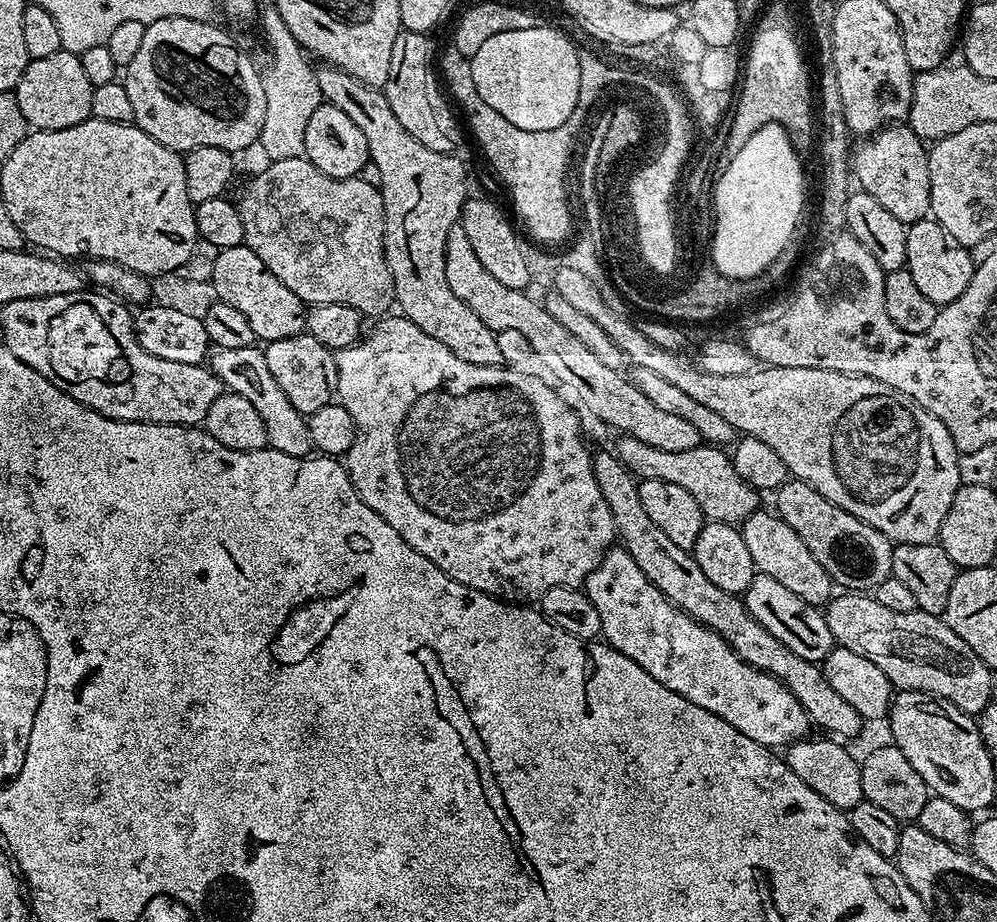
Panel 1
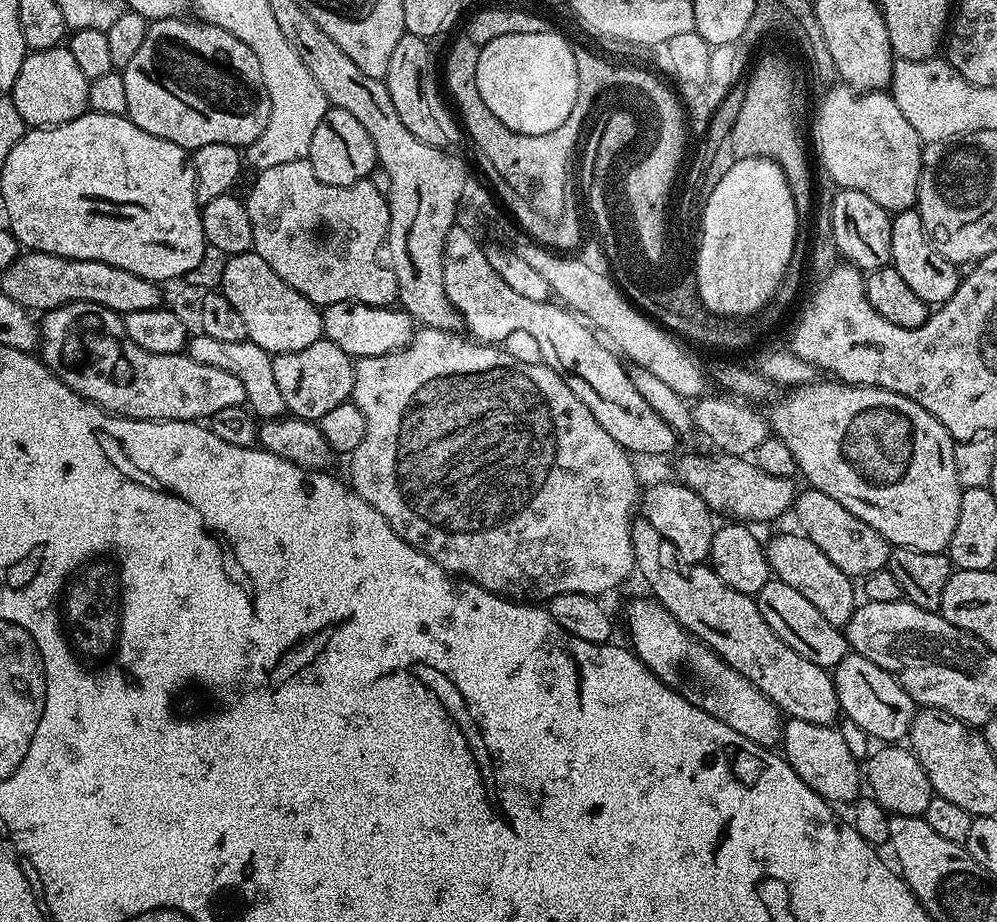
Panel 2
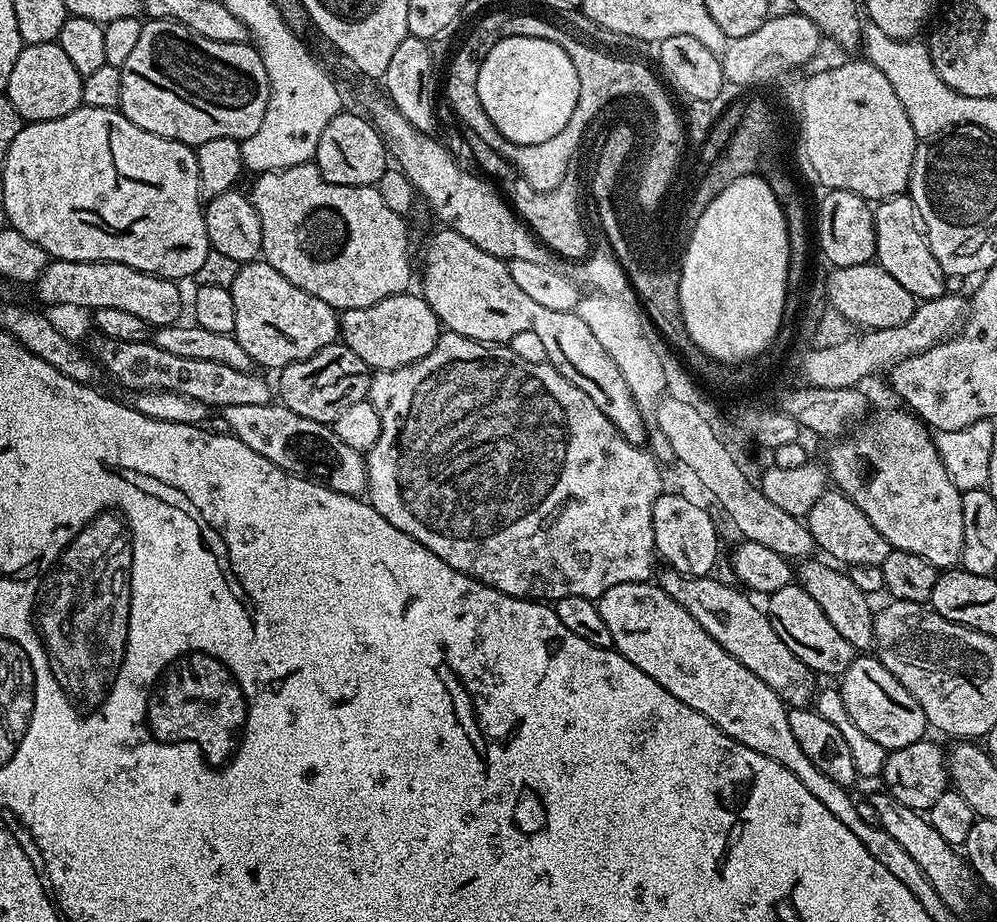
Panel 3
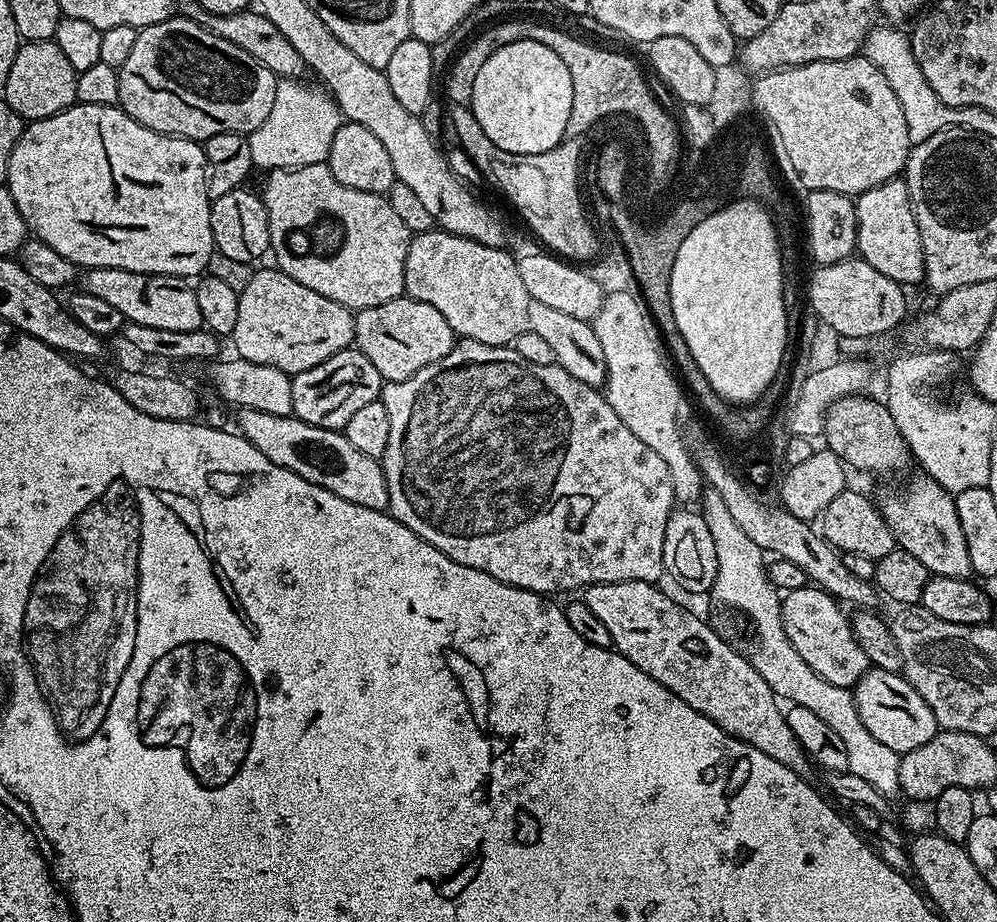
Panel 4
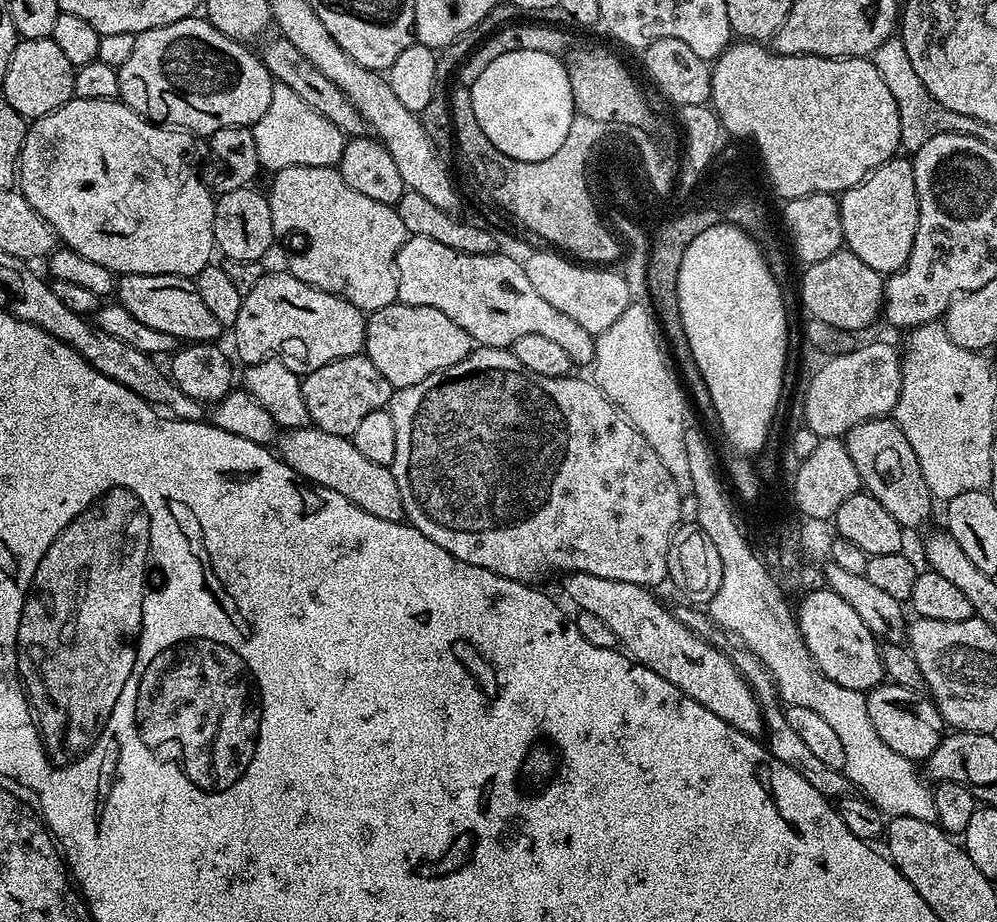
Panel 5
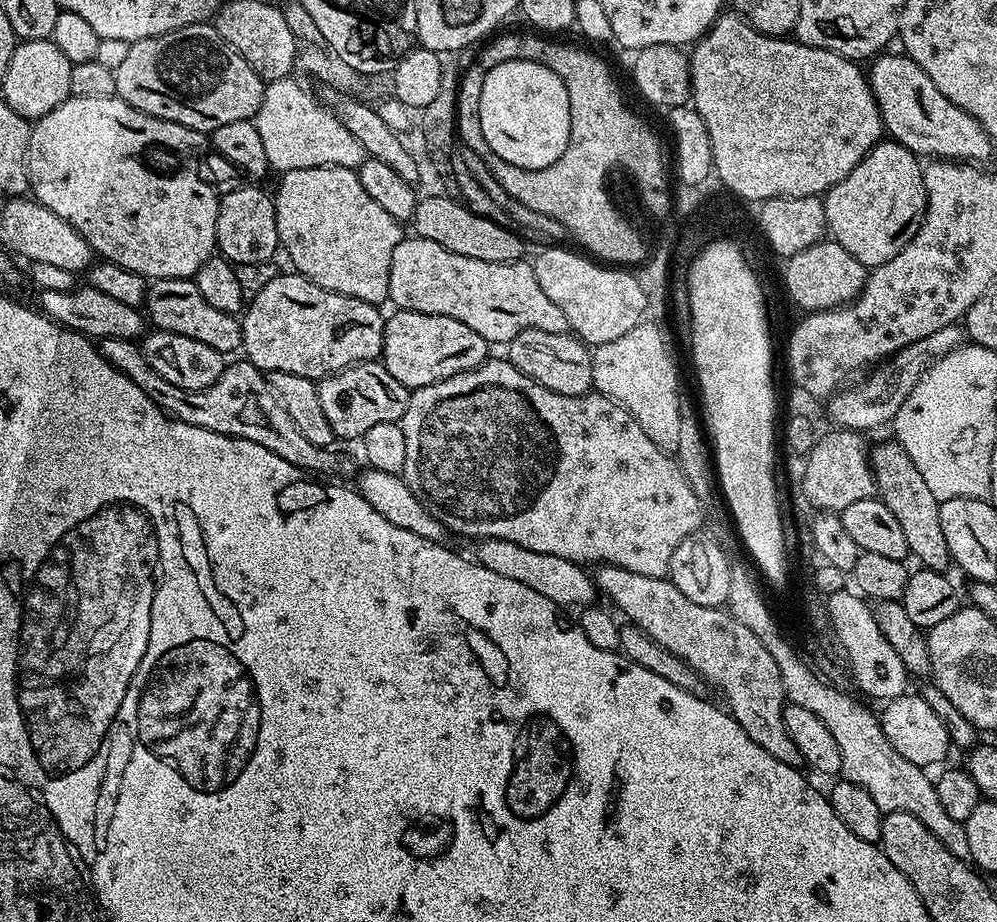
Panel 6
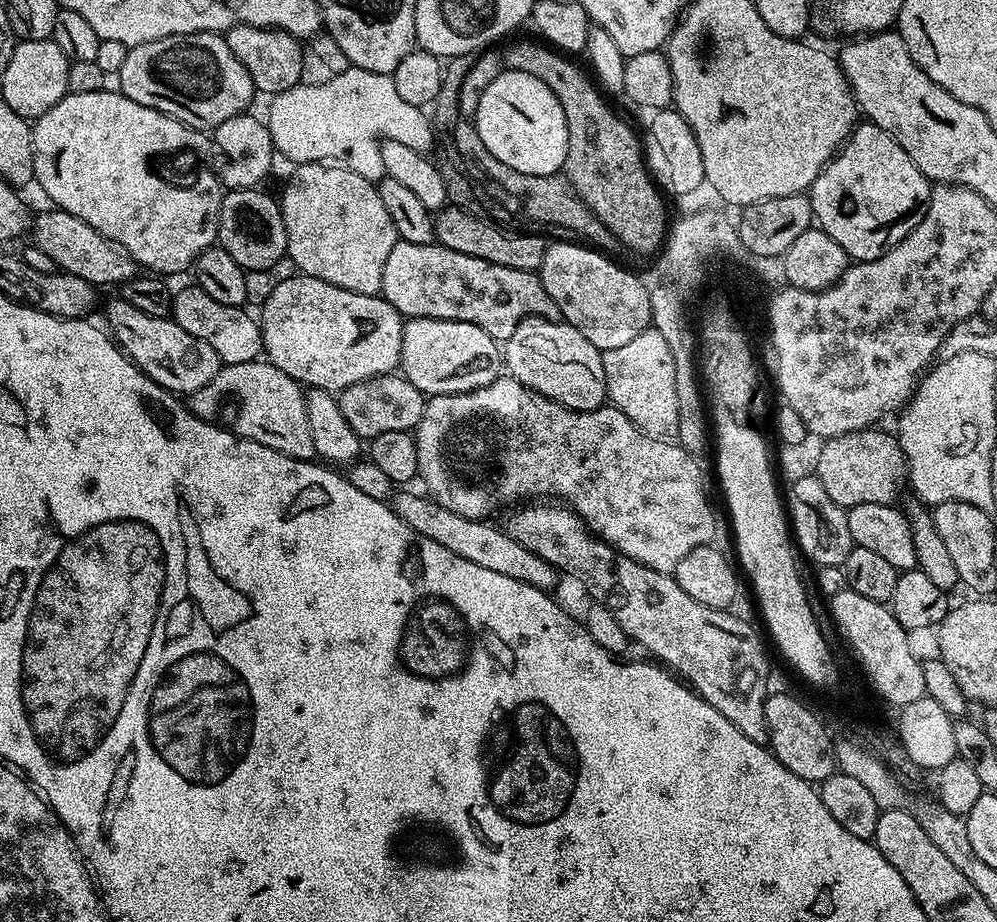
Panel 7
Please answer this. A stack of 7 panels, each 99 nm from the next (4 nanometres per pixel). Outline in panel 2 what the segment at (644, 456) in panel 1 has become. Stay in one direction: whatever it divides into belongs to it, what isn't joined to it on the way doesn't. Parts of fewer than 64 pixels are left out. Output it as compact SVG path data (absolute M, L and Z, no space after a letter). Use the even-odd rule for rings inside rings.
M692 452L689 456L682 457L676 464L674 476L679 483L694 490L694 494L698 494L702 502L706 502L713 514L725 512L728 515L725 517L733 521L756 525L778 519L787 508L789 511L795 505L798 488L795 488L792 480L774 478L743 456L711 455L703 456L700 452Z

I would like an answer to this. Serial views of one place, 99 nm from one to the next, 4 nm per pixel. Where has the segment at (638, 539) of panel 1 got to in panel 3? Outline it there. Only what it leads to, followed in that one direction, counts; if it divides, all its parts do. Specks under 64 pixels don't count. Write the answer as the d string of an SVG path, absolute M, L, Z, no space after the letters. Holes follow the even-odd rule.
M664 570L658 576L658 583L667 596L674 598L674 602L686 609L694 622L698 622L698 626L702 626L702 630L706 630L706 634L710 634L710 638L714 638L714 642L726 650L726 654L738 658L738 662L742 662L750 674L758 674L758 678L766 682L766 686L770 686L770 690L774 690L774 694L778 694L788 708L809 707L818 688L812 681L812 669L802 662L802 658L798 658L798 654L794 654L794 650L790 650L790 646L786 646L786 642L778 638L778 634L774 634L767 611L761 605L759 608L747 591L739 587L731 588L714 577L709 574L685 578L679 572Z

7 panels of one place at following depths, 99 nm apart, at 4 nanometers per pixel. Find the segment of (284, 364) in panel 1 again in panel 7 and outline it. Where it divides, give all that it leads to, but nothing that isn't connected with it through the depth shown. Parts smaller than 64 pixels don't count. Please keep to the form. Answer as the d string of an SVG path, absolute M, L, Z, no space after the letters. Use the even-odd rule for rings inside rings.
M400 374L375 376L369 380L358 382L354 386L339 392L342 418L350 422L350 430L361 438L371 438L378 434L386 434L389 430L412 432L416 423L422 418L426 397Z

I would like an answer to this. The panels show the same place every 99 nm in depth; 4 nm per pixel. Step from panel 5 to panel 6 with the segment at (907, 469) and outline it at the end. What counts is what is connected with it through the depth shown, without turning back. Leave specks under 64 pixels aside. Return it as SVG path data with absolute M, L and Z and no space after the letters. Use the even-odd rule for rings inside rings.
M888 438L888 440L882 441L877 448L873 447L871 449L870 463L872 473L876 479L878 499L888 507L890 514L894 514L894 518L898 518L898 523L902 526L902 534L906 534L906 546L911 559L913 561L916 559L917 565L929 568L935 572L947 573L949 571L948 568L952 564L952 555L948 553L946 537L942 535L940 501L934 498L934 494L926 486L926 481L922 479L922 474L918 474L918 466L914 466L914 462L910 462L910 454L906 454L904 447L897 444L895 439Z

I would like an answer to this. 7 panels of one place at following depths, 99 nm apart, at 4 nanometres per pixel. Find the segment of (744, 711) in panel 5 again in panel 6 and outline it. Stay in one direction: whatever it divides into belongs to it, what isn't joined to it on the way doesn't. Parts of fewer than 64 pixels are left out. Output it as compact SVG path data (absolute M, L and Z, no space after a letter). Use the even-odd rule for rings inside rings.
M502 538L477 539L470 551L471 559L477 564L486 566L486 570L494 570L494 574L502 574L502 578L511 578L514 582L522 582L522 586L530 586L530 590L538 590L542 598L550 598L558 606L576 604L588 606L598 596L596 581L588 576L581 565L573 560L558 558L554 554L542 554L538 550L526 550L526 546L518 546L518 542L510 542Z

